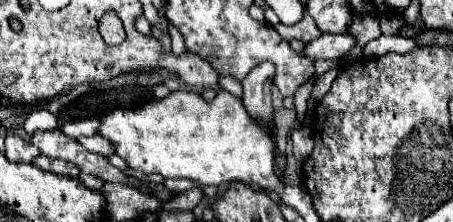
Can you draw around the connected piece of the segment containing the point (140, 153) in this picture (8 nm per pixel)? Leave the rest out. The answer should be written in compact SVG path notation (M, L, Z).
M175 91L165 99L149 101L137 109L115 109L101 119L97 133L115 145L115 155L119 155L131 169L149 173L159 173L165 179L191 179L199 185L221 185L221 183L247 183L273 189L281 183L273 171L275 161L275 141L263 125L253 123L247 115L243 101L227 91L219 91L211 103L203 101L201 95L191 91Z

